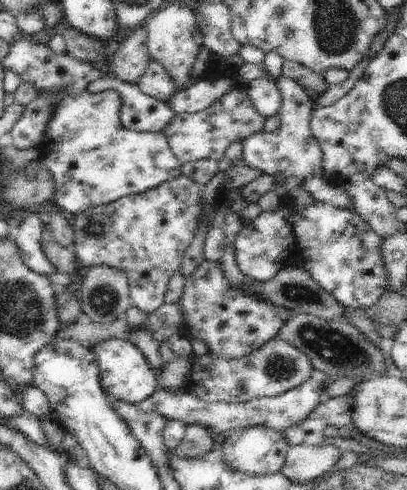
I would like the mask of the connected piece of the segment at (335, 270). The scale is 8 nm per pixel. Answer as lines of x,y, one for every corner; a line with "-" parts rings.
281,195
278,208
274,211
262,211
252,222
244,223
235,238
235,258
242,274
256,282
269,281
282,267
302,267
326,292
345,307
372,308
375,302
386,292
388,277
382,262
382,243
377,232
356,213
340,208
336,203
323,203
314,200
302,212
296,210
294,198

